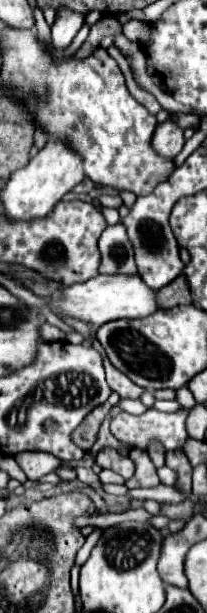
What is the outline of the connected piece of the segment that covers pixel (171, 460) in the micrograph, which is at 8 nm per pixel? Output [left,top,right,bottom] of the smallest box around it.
[165,448,191,492]

